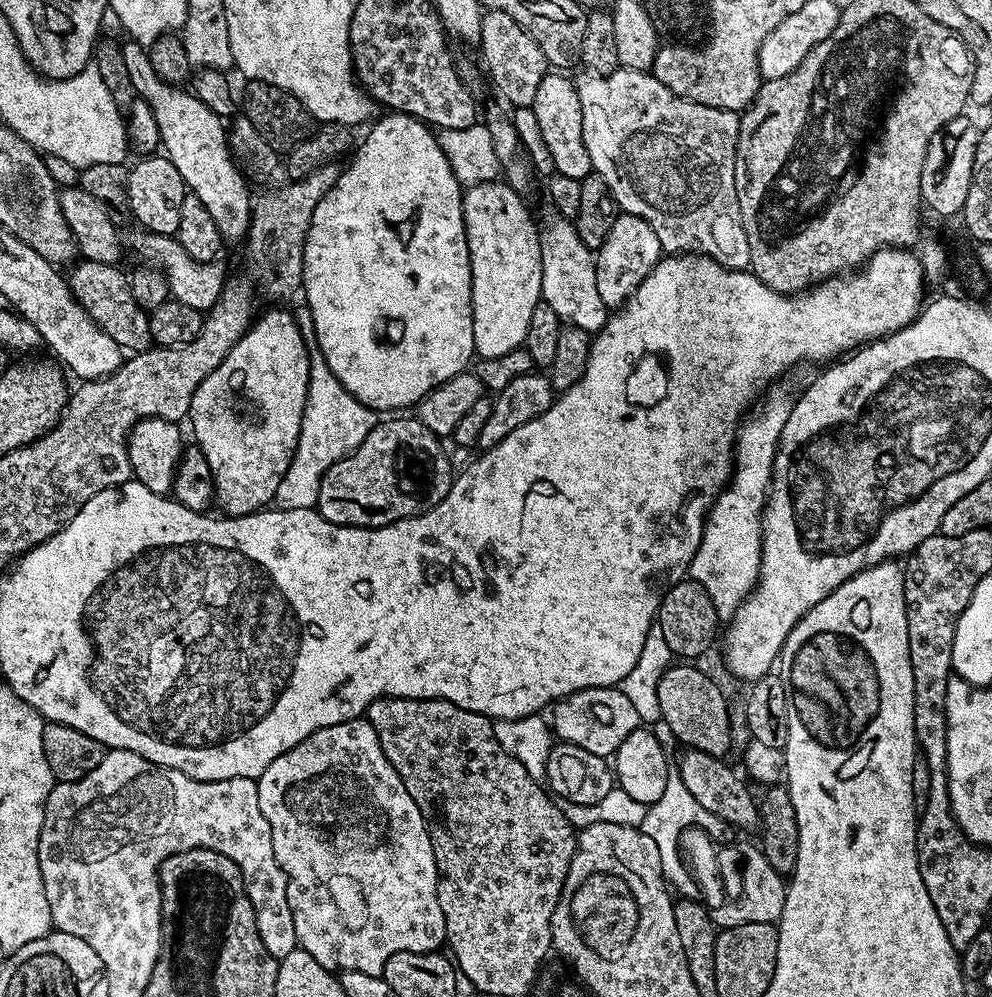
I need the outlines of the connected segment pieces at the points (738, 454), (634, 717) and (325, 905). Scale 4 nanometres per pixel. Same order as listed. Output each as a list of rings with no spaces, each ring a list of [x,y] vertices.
[[[780,386],[767,389],[763,397],[764,409],[753,420],[745,419],[737,431],[730,483],[713,502],[708,519],[704,521],[702,542],[692,559],[691,579],[697,580],[706,594],[710,594],[717,613],[724,618],[731,617],[738,610],[738,606],[760,581],[764,505],[768,502],[768,490],[772,487],[776,447],[794,403],[793,393],[776,387]]]
[[[587,688],[575,692],[564,700],[557,701],[552,708],[554,716],[550,718],[553,733],[563,742],[582,746],[590,754],[608,758],[616,753],[624,738],[641,723],[635,707],[631,705],[619,688]]]
[[[367,718],[347,720],[334,726],[326,726],[314,734],[310,734],[298,746],[283,752],[264,773],[256,780],[258,786],[258,806],[262,806],[262,814],[266,814],[266,822],[270,822],[270,838],[274,846],[274,858],[284,871],[288,880],[286,894],[290,902],[290,914],[294,918],[294,934],[296,943],[303,948],[318,966],[327,972],[361,972],[371,976],[383,977],[386,962],[399,952],[434,952],[445,943],[444,915],[442,906],[438,906],[438,886],[436,885],[436,859],[430,842],[430,834],[414,798],[410,798],[410,790],[402,782],[402,778],[394,770],[394,766],[386,758],[380,745],[378,734]]]

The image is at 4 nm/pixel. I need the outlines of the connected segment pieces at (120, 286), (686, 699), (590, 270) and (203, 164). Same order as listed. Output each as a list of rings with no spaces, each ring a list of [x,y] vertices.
[[[93,260],[77,263],[72,270],[72,276],[67,277],[72,295],[82,305],[90,319],[102,331],[110,334],[110,338],[114,338],[114,342],[118,342],[121,350],[135,354],[146,352],[153,347],[149,313],[140,308],[138,302],[135,301],[134,294],[131,293],[130,276],[127,271],[119,272],[121,269],[115,264],[99,264]]]
[[[676,662],[662,674],[662,682],[658,682],[658,706],[664,721],[670,726],[673,737],[684,743],[685,749],[702,750],[702,754],[710,754],[721,758],[727,757],[728,751],[734,748],[732,726],[734,717],[728,713],[728,700],[724,692],[700,668],[692,668],[691,663]]]
[[[554,210],[539,217],[538,227],[542,250],[542,299],[565,325],[581,328],[590,334],[599,332],[608,321],[610,310],[606,302],[602,302],[602,294],[598,294],[594,252],[578,236],[575,223]]]
[[[125,43],[122,59],[126,62],[126,74],[130,74],[130,82],[134,82],[137,97],[149,103],[154,118],[157,119],[163,155],[174,162],[178,174],[182,174],[185,189],[198,197],[206,210],[210,210],[210,216],[214,218],[225,241],[243,241],[247,237],[248,223],[252,218],[253,197],[248,196],[249,181],[236,165],[228,148],[225,121],[191,91],[158,78],[145,45]]]

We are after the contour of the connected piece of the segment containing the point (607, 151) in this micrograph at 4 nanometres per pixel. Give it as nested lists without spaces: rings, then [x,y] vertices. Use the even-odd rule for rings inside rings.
[[[619,67],[608,76],[584,74],[581,80],[575,81],[578,90],[578,102],[582,102],[582,138],[586,142],[586,150],[590,150],[592,171],[605,180],[608,195],[621,213],[637,216],[646,222],[658,234],[661,249],[668,254],[699,254],[708,256],[719,262],[723,268],[747,269],[750,265],[750,242],[746,242],[746,230],[740,224],[740,211],[736,197],[736,146],[740,142],[740,116],[730,110],[702,106],[693,100],[674,94],[651,71],[639,72]]]

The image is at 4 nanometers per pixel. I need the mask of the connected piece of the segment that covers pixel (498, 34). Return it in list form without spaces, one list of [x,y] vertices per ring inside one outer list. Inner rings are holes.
[[[486,10],[480,19],[480,38],[478,47],[482,52],[484,64],[488,74],[499,94],[511,107],[531,107],[550,65],[545,54],[536,42],[522,28],[510,14],[501,11]]]

